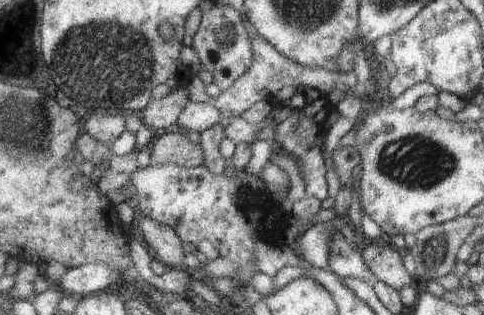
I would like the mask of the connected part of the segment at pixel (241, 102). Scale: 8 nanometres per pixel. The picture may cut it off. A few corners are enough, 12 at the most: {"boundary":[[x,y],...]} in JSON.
{"boundary":[[248,33],[252,60],[214,100],[218,124],[282,86],[308,85],[325,95],[353,88],[339,73],[290,60],[258,33]]}

